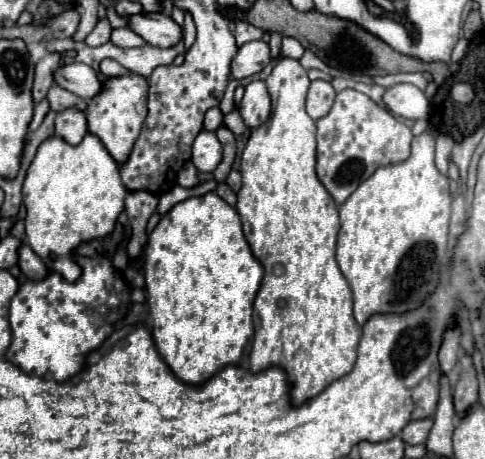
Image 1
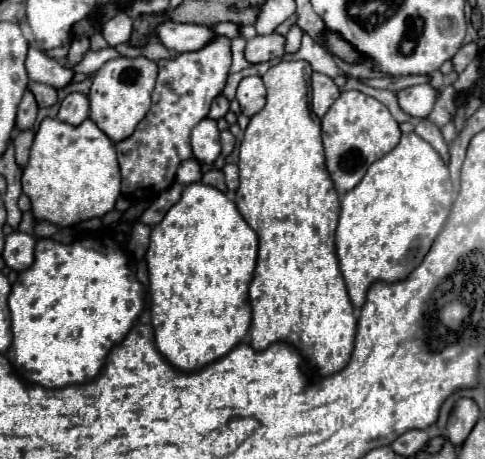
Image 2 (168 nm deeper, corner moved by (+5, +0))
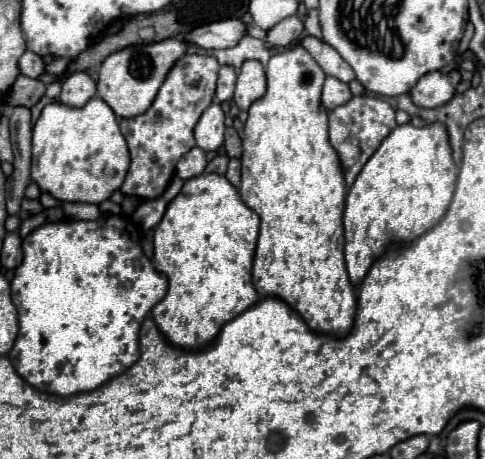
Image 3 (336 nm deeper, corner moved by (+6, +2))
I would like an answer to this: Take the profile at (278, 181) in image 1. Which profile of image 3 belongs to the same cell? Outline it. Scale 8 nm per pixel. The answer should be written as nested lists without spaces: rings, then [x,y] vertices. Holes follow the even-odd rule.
[[[297,46],[273,54],[267,64],[267,94],[255,100],[249,108],[243,136],[243,176],[241,198],[261,218],[257,252],[253,262],[253,284],[263,296],[283,298],[297,308],[313,332],[343,336],[355,320],[355,288],[349,280],[343,258],[343,208],[345,208],[345,176],[339,154],[329,144],[327,110],[321,104],[321,88],[325,72],[311,54]]]

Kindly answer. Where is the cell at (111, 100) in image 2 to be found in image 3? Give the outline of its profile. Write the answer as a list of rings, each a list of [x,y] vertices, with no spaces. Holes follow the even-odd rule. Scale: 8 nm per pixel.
[[[169,38],[151,44],[135,44],[111,54],[99,68],[97,96],[103,98],[117,118],[133,118],[145,112],[155,100],[165,76],[175,62],[187,52],[189,42],[181,38]]]

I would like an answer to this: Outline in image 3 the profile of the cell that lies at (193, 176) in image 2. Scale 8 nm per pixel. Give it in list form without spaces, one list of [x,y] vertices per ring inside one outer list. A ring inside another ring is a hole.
[[[195,146],[195,148],[191,148],[191,150],[179,160],[179,164],[177,164],[177,176],[183,178],[183,180],[189,180],[189,178],[193,178],[193,176],[203,174],[205,166],[207,166],[207,156],[205,156],[205,152],[203,152],[199,146]]]

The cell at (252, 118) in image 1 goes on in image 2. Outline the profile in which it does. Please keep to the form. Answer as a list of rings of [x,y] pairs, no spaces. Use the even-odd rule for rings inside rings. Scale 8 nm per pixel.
[[[248,76],[240,82],[238,86],[238,94],[236,94],[242,114],[244,116],[254,116],[262,110],[262,106],[266,104],[266,88],[260,76]]]

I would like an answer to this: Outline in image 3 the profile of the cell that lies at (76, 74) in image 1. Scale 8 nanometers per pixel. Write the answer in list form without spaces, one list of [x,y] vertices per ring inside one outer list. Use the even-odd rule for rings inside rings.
[[[27,50],[21,58],[19,58],[19,72],[29,76],[29,78],[39,78],[39,74],[45,72],[45,64],[41,60],[41,56],[37,56],[35,52]]]

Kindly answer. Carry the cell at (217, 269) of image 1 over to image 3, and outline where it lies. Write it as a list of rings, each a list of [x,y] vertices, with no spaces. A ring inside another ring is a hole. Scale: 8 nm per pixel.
[[[221,174],[189,178],[183,190],[167,204],[155,228],[153,264],[167,274],[169,288],[151,312],[173,346],[189,350],[207,346],[227,320],[237,318],[259,300],[251,280],[257,236],[259,216]]]

